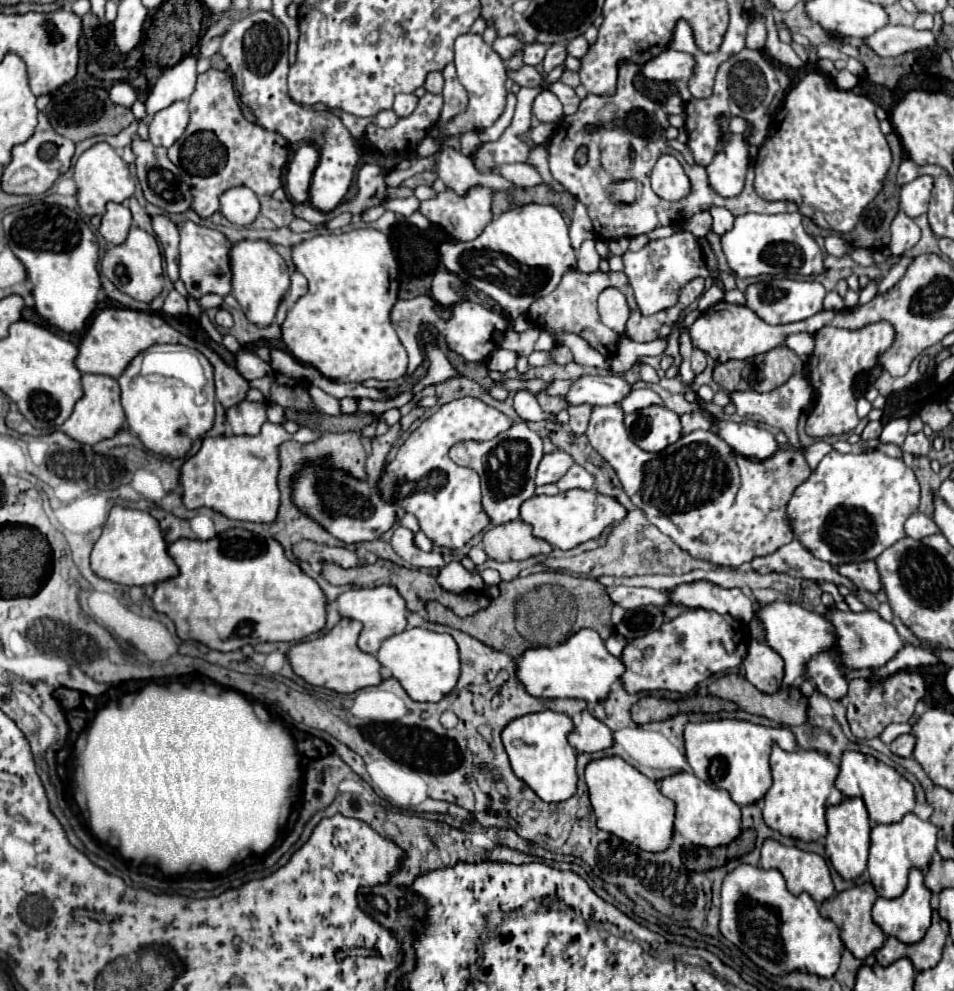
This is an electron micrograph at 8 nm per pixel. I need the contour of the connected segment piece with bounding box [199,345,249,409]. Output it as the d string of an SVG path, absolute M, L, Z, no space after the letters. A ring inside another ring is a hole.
M201 345L199 347L205 357L209 357L209 361L213 361L215 365L215 397L217 401L229 409L241 401L245 401L245 395L249 391L249 383L241 377L241 373L235 367L229 367L215 351L211 351L209 347Z

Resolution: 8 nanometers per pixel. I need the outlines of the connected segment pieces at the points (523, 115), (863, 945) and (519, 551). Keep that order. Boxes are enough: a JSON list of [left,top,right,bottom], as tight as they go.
[[473,87,543,171],[819,883,887,959],[483,521,553,561]]

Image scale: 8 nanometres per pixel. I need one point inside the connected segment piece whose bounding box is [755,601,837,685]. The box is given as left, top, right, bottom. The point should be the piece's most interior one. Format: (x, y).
(796, 634)

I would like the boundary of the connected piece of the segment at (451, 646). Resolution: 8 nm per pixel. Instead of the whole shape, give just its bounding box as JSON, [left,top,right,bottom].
[377,627,461,701]

